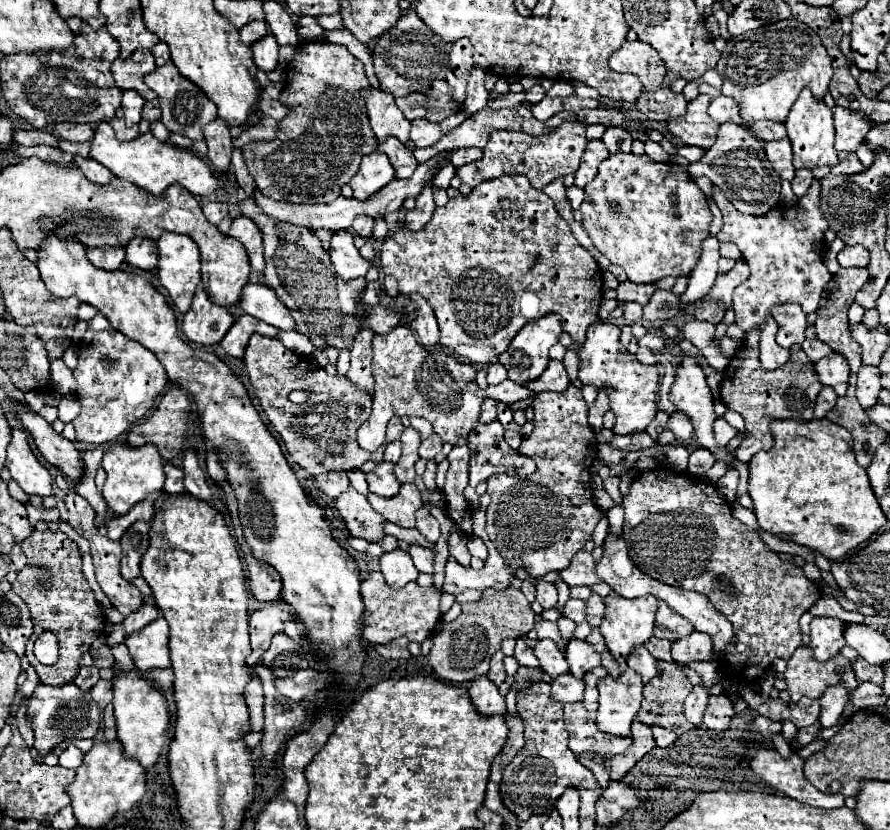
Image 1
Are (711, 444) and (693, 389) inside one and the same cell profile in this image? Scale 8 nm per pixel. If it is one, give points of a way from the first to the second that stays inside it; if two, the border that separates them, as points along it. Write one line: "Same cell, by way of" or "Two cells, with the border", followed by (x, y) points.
Same cell, by way of (704, 413)

